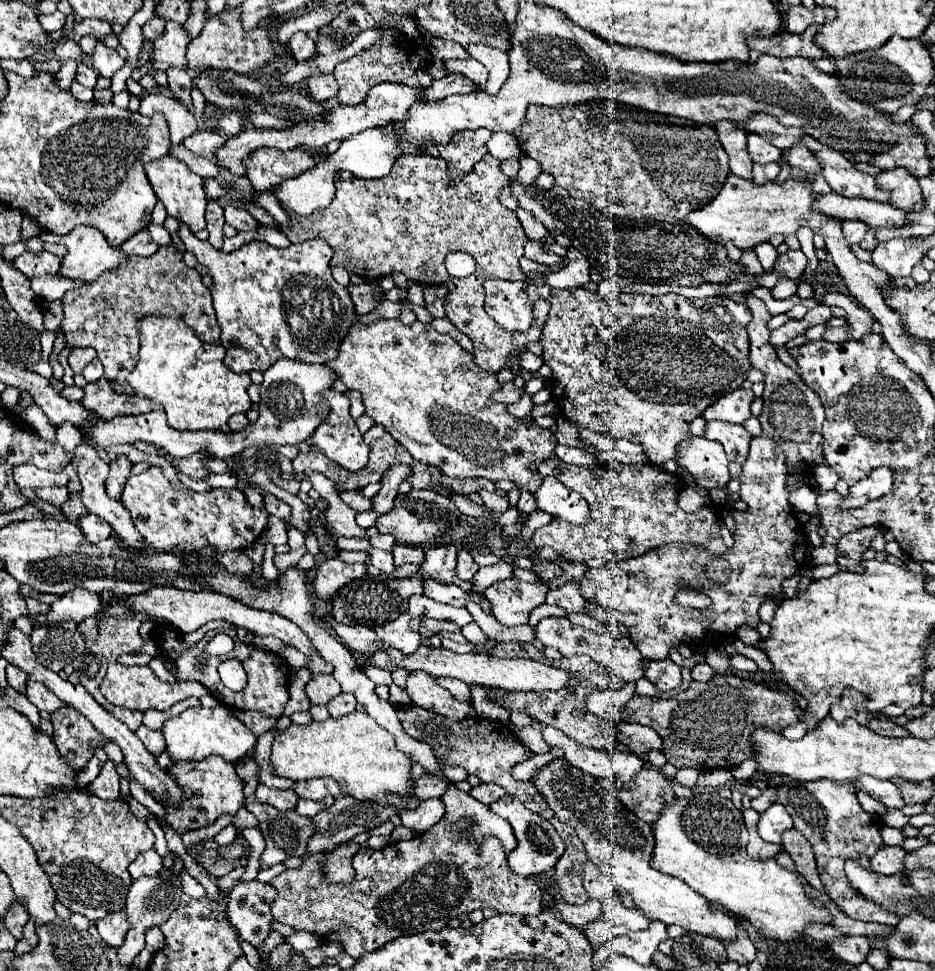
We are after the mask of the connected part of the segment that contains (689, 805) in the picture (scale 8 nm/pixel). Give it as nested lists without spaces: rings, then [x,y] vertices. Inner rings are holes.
[[[701,793],[697,797],[689,799],[675,799],[667,811],[653,823],[655,829],[655,851],[651,859],[651,867],[657,871],[677,877],[685,881],[695,893],[705,897],[711,903],[721,905],[725,911],[747,919],[765,939],[779,941],[779,943],[791,943],[791,941],[801,941],[805,937],[805,927],[811,923],[819,925],[831,925],[833,915],[813,897],[805,895],[803,889],[803,877],[783,869],[777,865],[775,859],[769,861],[757,861],[747,855],[745,845],[749,839],[747,827],[743,823],[741,811],[729,801],[719,795],[711,793]]]

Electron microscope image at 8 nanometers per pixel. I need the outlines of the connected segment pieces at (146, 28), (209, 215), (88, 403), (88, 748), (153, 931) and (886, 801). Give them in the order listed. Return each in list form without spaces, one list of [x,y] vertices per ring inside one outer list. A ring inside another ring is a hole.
[[[151,19],[149,23],[143,25],[143,37],[147,41],[153,41],[163,33],[163,29],[165,29],[165,21],[163,19]]]
[[[214,201],[208,202],[205,218],[206,229],[209,231],[209,243],[215,249],[221,249],[221,245],[223,245],[223,225],[225,225],[223,207]]]
[[[101,377],[97,383],[87,383],[83,391],[85,391],[85,397],[81,401],[83,407],[87,411],[95,411],[95,415],[101,419],[113,419],[119,415],[139,415],[139,413],[163,409],[161,403],[143,399],[139,395],[133,395],[133,397],[115,395],[115,391],[111,389],[105,377]]]
[[[69,705],[55,711],[51,723],[55,731],[53,743],[57,745],[59,753],[61,755],[67,755],[69,751],[75,753],[71,761],[71,767],[75,767],[75,771],[83,771],[89,759],[93,757],[93,751],[110,741],[91,725],[91,721],[85,715],[81,715]]]
[[[159,927],[147,929],[145,939],[147,939],[147,945],[151,945],[155,951],[159,951],[159,949],[165,945],[165,937],[163,937],[163,931],[161,931]]]
[[[861,775],[859,779],[855,779],[855,785],[863,785],[865,791],[881,801],[885,807],[895,807],[895,809],[901,809],[905,803],[903,803],[903,797],[897,789],[895,783],[891,781],[881,781],[881,779],[875,779],[875,777],[869,777],[869,775]]]

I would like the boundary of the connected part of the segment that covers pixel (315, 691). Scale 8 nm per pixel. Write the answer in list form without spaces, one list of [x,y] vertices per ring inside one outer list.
[[[313,675],[311,681],[305,685],[305,693],[311,701],[311,705],[325,705],[335,695],[341,693],[341,687],[333,675]]]

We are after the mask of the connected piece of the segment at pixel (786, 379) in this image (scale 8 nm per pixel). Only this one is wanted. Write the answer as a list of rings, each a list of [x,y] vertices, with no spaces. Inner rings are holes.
[[[745,293],[745,305],[751,309],[753,319],[747,325],[749,331],[749,361],[755,369],[759,369],[765,375],[765,391],[763,391],[763,411],[759,415],[761,427],[765,435],[771,435],[783,447],[787,455],[787,467],[789,471],[803,471],[805,475],[811,475],[813,461],[821,457],[821,425],[825,421],[821,399],[801,381],[801,377],[783,365],[775,353],[775,347],[769,343],[771,331],[767,329],[767,321],[771,319],[765,303],[757,299],[753,293]]]

